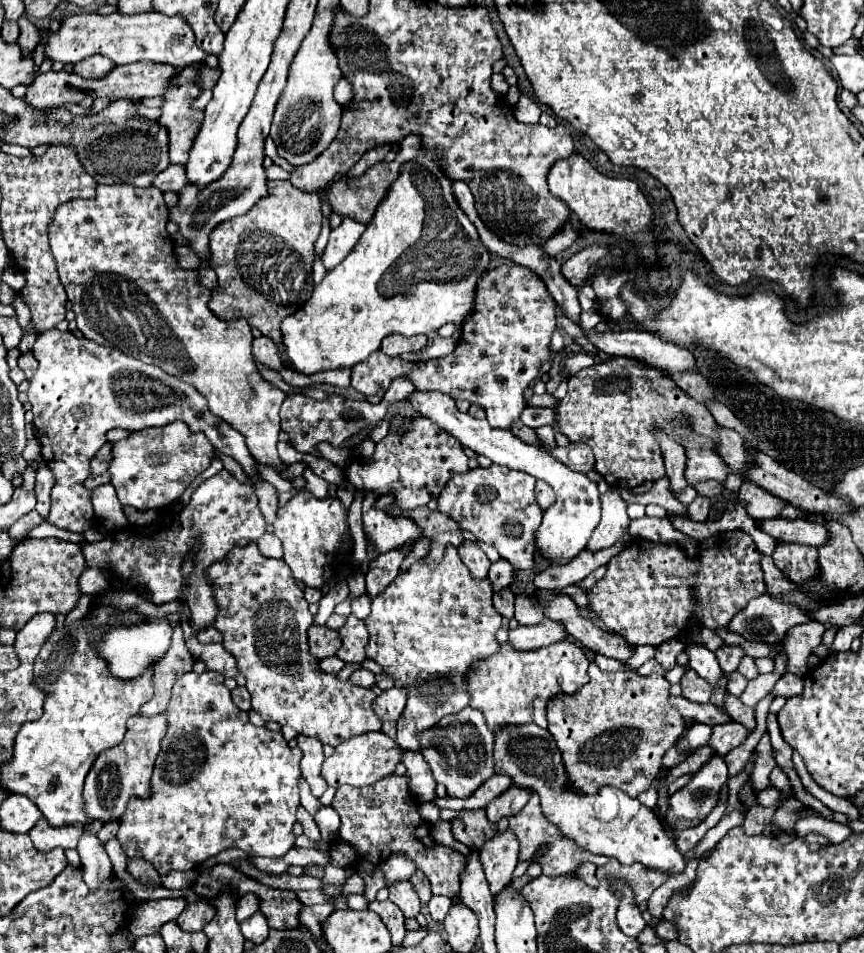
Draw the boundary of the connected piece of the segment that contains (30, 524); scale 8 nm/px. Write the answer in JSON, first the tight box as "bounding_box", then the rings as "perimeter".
{"bounding_box":[9,511,43,541],"perimeter":[[[29,511],[27,515],[23,515],[19,521],[15,521],[15,525],[9,529],[9,535],[15,539],[15,541],[21,541],[35,525],[39,525],[43,519],[37,511]]]}

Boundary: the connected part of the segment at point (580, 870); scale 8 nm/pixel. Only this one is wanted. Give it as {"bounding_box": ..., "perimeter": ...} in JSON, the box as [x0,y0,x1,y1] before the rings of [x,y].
{"bounding_box":[569,863,599,887],"perimeter":[[[583,863],[583,865],[579,865],[579,867],[575,867],[573,871],[569,871],[571,875],[575,875],[575,877],[579,877],[579,879],[583,879],[589,887],[597,887],[599,885],[599,881],[597,881],[597,877],[595,877],[595,865],[593,863]]]}

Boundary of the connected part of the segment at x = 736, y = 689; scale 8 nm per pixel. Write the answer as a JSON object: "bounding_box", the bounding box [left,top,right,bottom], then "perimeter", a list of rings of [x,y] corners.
{"bounding_box":[727,671,747,697],"perimeter":[[[733,671],[727,675],[727,693],[739,697],[745,691],[745,685],[747,685],[747,679],[739,671]]]}

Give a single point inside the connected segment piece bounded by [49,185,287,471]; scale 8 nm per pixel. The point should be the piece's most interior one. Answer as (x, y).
(114, 256)

